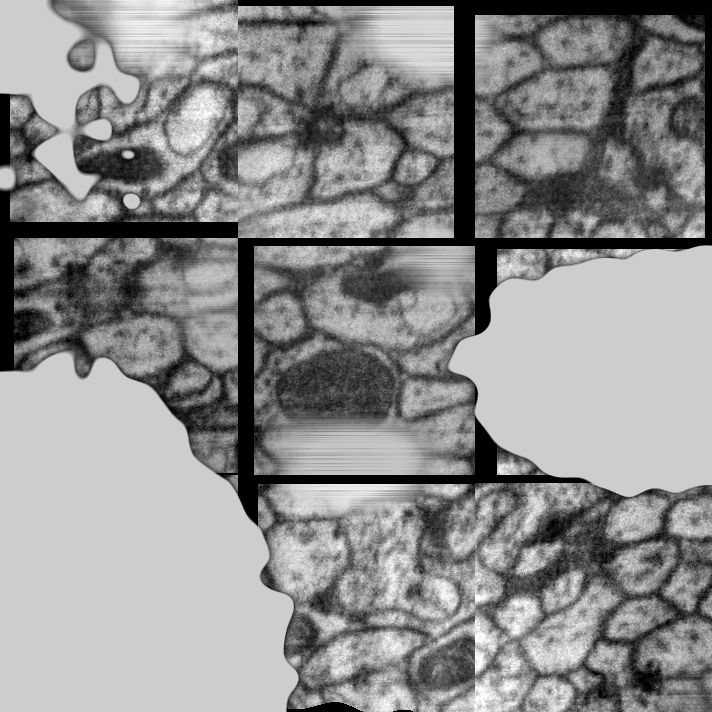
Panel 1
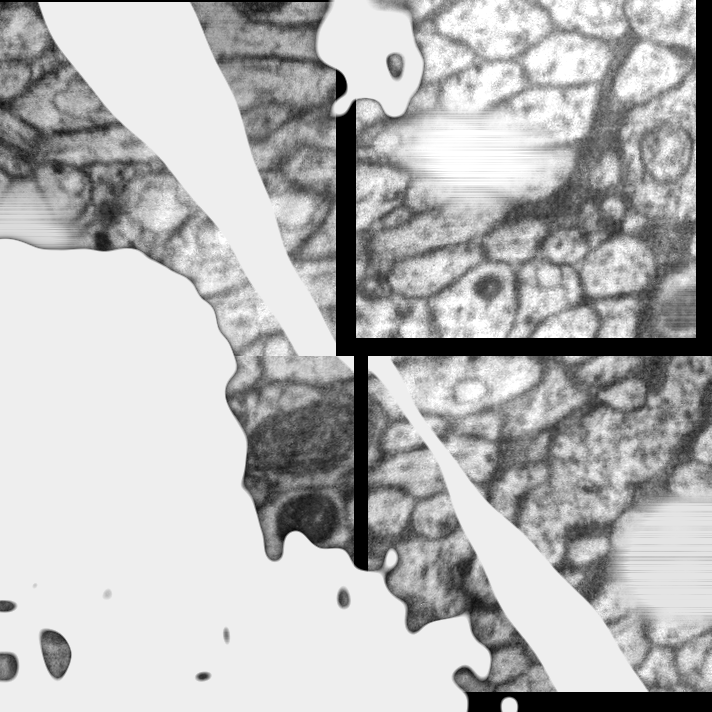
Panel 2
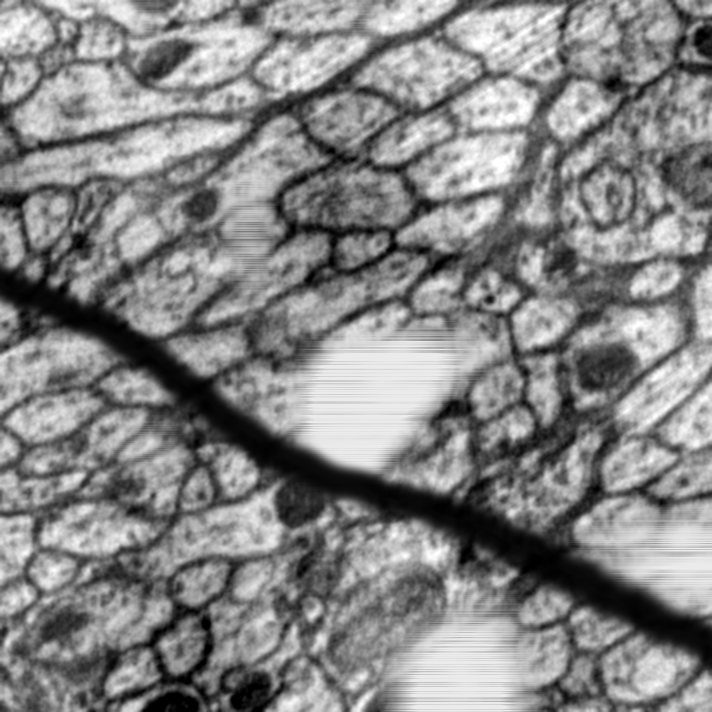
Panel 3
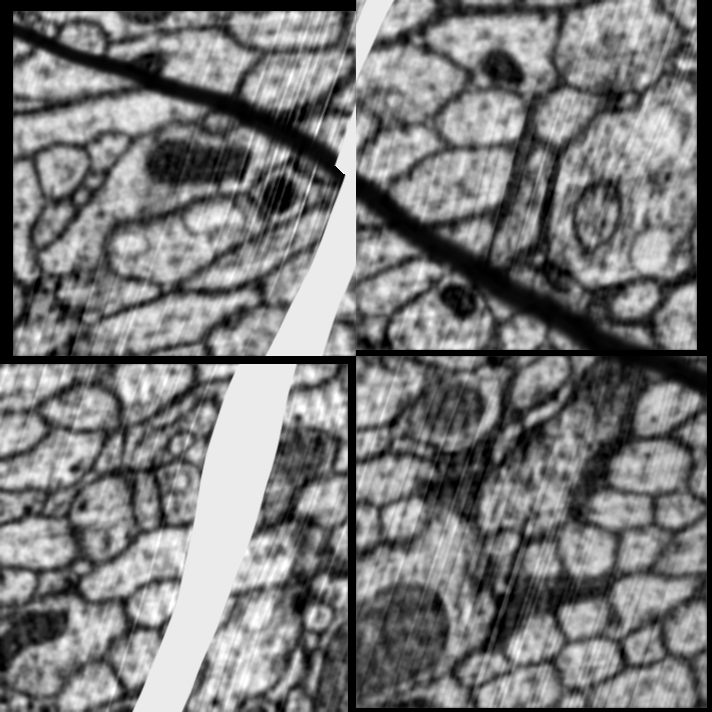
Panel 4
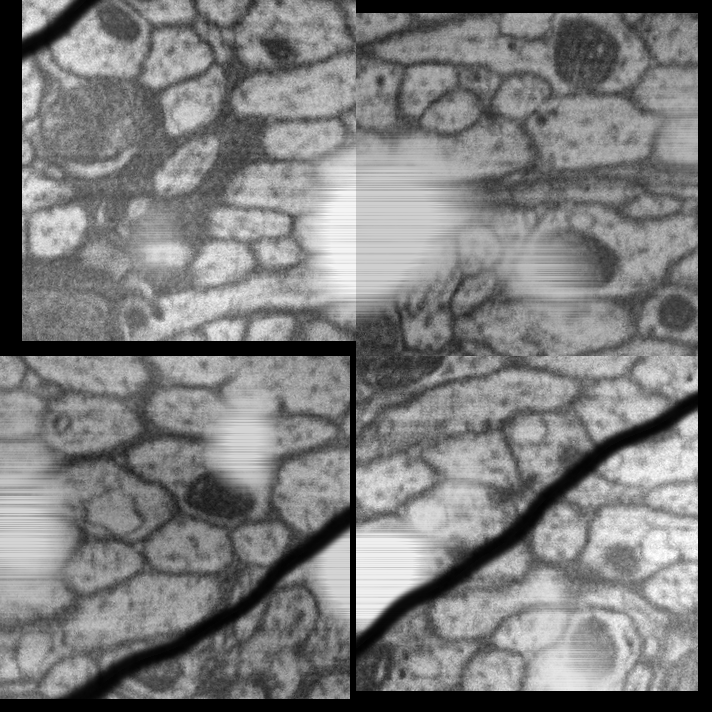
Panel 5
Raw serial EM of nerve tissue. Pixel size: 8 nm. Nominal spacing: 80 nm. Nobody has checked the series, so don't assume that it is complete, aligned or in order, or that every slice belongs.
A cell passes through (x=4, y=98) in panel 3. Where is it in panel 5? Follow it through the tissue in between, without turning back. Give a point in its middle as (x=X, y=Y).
(x=456, y=112)

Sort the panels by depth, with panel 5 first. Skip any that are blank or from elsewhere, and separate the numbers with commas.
5, 4, 3, 2, 1

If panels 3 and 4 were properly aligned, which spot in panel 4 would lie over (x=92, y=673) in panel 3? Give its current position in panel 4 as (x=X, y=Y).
(x=58, y=682)

